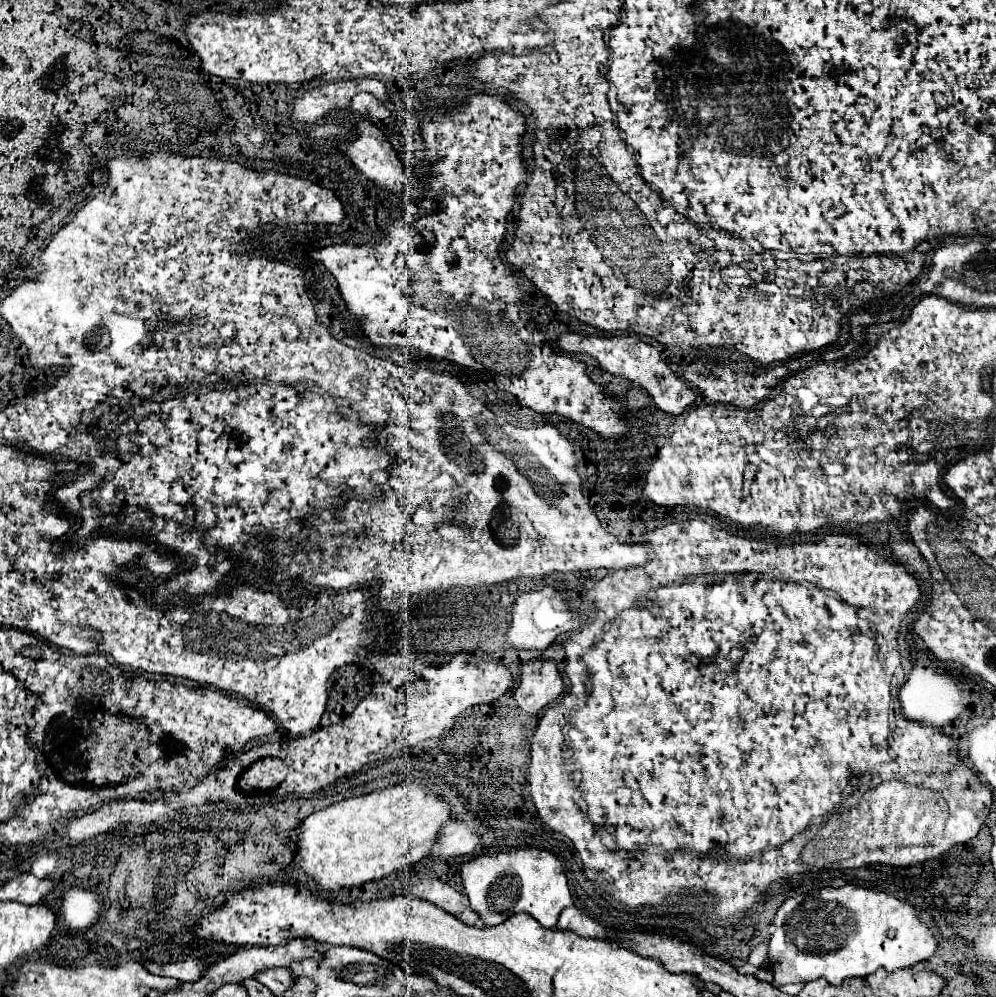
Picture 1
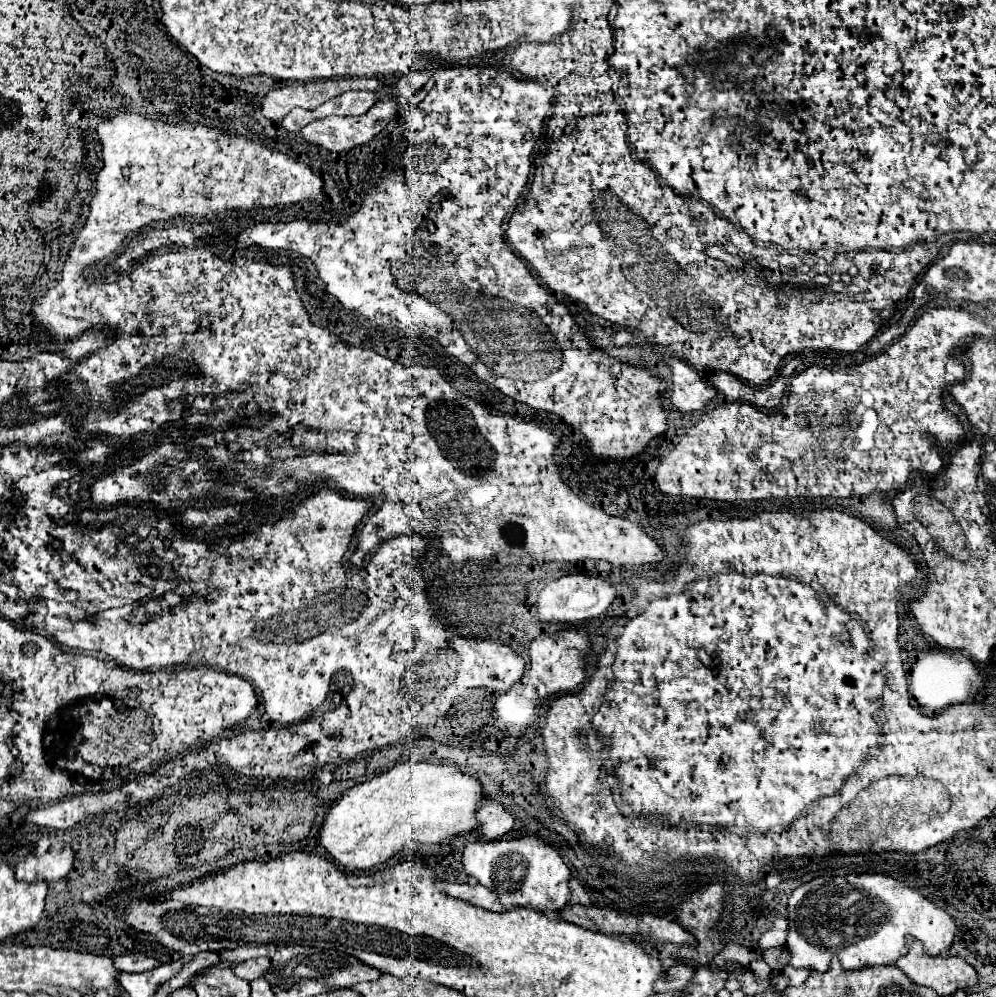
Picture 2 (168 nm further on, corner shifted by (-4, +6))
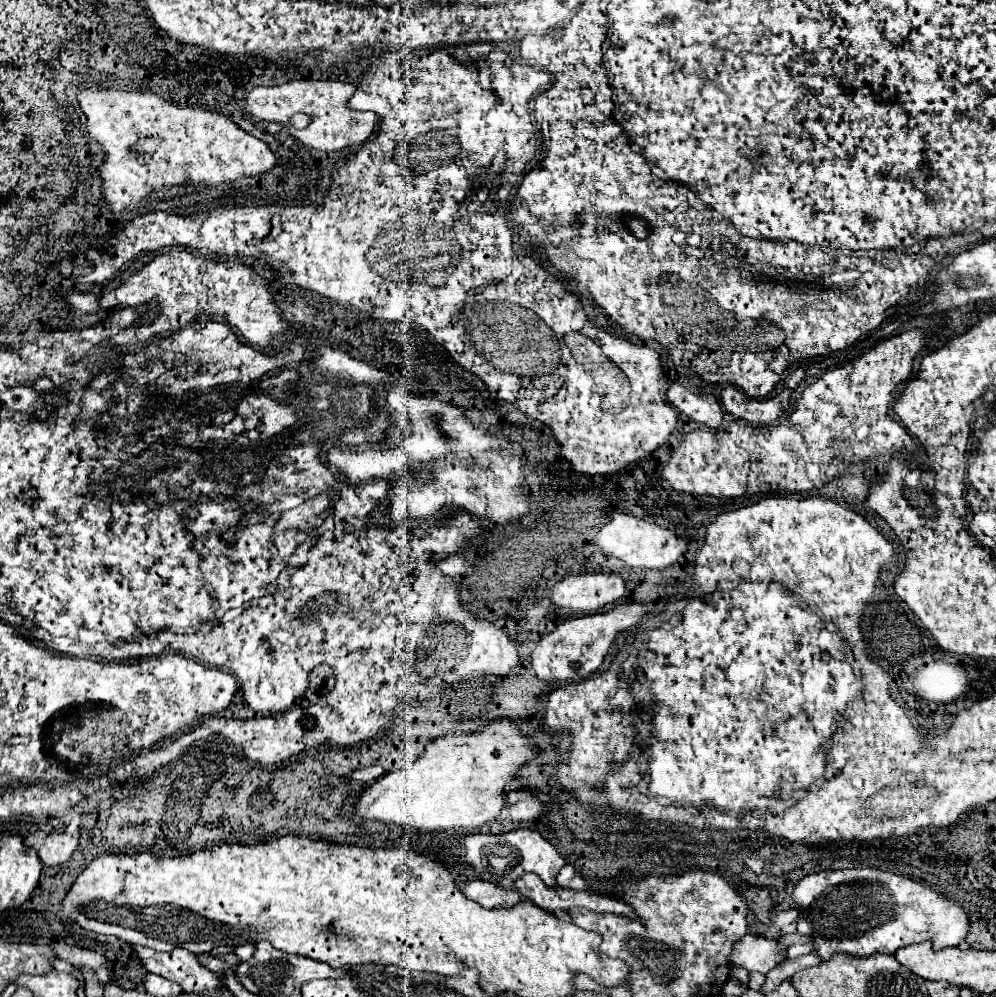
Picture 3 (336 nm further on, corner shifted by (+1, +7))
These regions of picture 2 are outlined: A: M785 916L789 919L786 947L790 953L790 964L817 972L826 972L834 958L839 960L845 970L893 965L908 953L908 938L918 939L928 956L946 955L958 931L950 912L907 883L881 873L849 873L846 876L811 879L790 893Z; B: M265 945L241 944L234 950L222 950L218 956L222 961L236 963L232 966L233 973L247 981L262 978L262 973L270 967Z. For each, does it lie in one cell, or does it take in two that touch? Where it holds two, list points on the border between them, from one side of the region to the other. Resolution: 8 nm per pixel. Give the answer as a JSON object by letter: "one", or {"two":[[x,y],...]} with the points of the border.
{"A":"one","B":{"two":[[266,955],[247,958],[236,963]]}}

